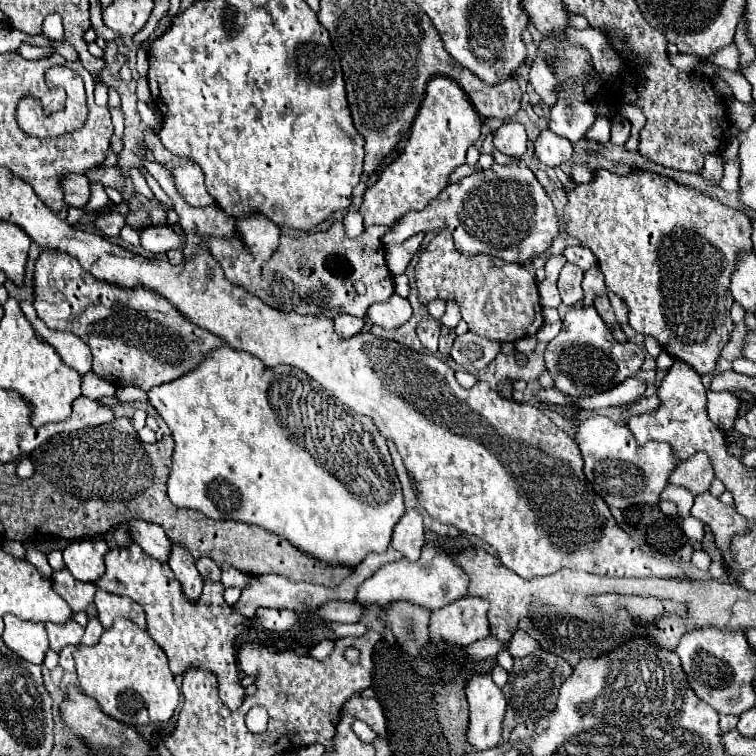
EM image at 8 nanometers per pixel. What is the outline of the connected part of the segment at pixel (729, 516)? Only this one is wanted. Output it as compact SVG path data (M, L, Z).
M704 492L694 497L691 515L700 518L704 524L708 524L716 536L716 544L722 550L724 564L732 560L730 556L730 538L734 534L744 534L748 530L748 522L744 516L740 516L734 506L722 504L718 498L714 498L710 492Z

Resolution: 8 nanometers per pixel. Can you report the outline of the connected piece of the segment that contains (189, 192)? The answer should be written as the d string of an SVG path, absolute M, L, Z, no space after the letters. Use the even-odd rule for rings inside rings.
M164 148L156 150L154 158L158 160L158 164L162 164L164 168L168 168L172 172L172 176L176 180L176 188L188 204L194 207L206 207L214 204L212 196L208 194L206 186L204 186L204 174L196 164L192 164L186 158L182 160L178 156L172 156Z

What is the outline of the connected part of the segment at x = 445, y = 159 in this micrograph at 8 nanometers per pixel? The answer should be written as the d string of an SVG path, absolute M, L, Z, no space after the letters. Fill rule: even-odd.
M444 76L432 78L426 86L418 116L412 122L406 148L364 194L364 204L360 206L364 226L392 224L406 212L422 210L430 198L436 198L436 194L444 190L454 168L466 162L466 150L480 138L480 128L482 120L464 90Z

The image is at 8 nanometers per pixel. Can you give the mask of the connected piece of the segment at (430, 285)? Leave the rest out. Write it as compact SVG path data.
M442 230L432 238L416 264L418 300L422 304L428 304L436 298L444 302L458 302L462 320L468 324L470 332L486 336L488 340L514 342L526 336L534 336L544 326L536 278L522 264L506 264L506 270L502 266L504 262L486 254L474 258L464 256L454 248L450 230Z

